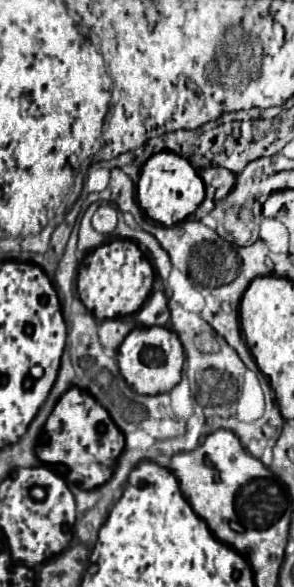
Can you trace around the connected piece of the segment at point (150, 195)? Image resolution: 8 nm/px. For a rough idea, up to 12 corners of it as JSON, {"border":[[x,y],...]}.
{"border":[[179,154],[141,168],[137,200],[159,224],[183,222],[205,196]]}

